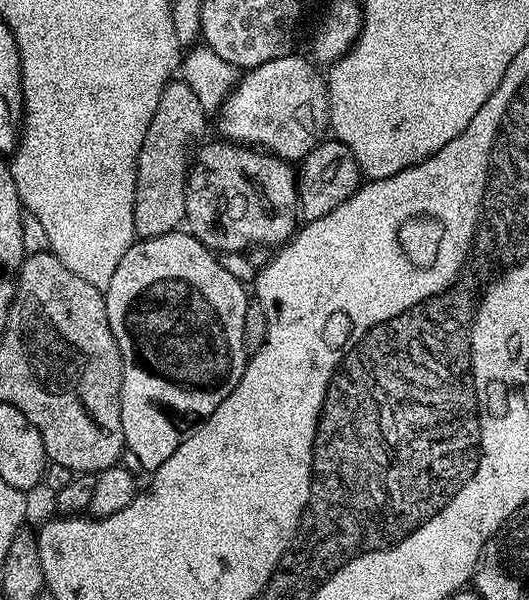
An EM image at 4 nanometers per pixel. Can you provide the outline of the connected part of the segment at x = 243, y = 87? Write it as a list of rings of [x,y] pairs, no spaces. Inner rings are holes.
[[[299,54],[281,56],[249,69],[216,113],[223,141],[265,150],[287,162],[301,162],[322,143],[330,123],[326,80]]]

